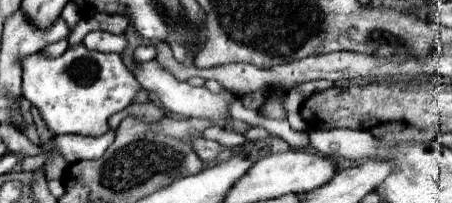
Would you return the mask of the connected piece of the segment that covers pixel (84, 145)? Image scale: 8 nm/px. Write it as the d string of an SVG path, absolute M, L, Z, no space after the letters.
M112 128L100 137L86 137L78 134L56 136L56 150L68 162L92 160L92 158L100 158L106 152L106 148L114 142L114 136L116 136L116 130Z

